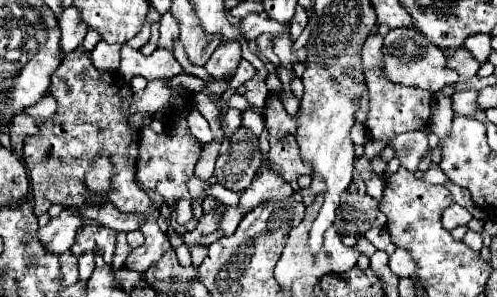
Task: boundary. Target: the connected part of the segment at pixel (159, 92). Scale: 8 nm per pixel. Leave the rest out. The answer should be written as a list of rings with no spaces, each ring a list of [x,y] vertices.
[[[80,44],[72,54],[66,54],[60,68],[52,74],[52,84],[48,94],[54,96],[58,108],[50,120],[36,120],[38,134],[26,136],[24,140],[24,162],[30,170],[32,196],[34,196],[34,214],[42,216],[52,204],[62,206],[82,206],[86,200],[84,174],[92,168],[92,158],[100,148],[112,152],[114,176],[112,190],[108,193],[108,202],[112,202],[122,212],[144,214],[142,234],[146,238],[144,246],[130,252],[126,268],[136,272],[146,272],[164,250],[170,248],[168,236],[158,228],[158,212],[152,210],[148,194],[136,188],[134,170],[138,154],[138,138],[146,114],[154,116],[158,110],[164,110],[170,100],[170,86],[162,80],[152,80],[140,92],[134,92],[130,82],[120,78],[118,72],[96,70],[90,58],[90,52]]]

